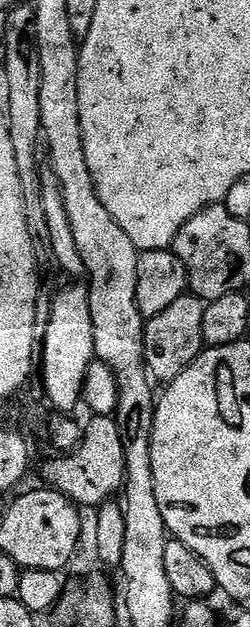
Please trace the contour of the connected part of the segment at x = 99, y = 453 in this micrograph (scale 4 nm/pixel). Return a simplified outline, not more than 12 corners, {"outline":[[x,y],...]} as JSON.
{"outline":[[93,415],[80,447],[41,467],[52,490],[96,509],[125,486],[123,437]]}

